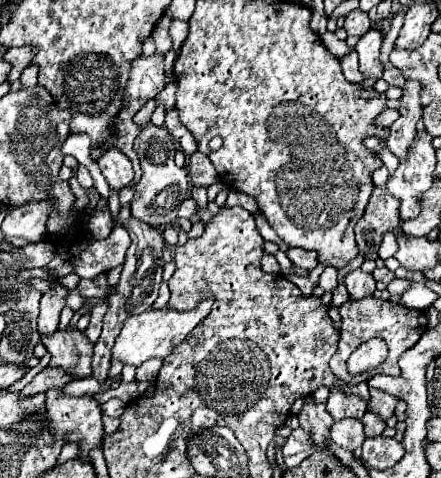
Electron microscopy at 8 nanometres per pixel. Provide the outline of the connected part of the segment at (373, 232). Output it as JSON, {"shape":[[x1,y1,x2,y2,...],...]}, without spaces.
{"shape":[[375,186,371,200,367,204,367,210,355,226,355,238,359,253,349,266,345,266,345,270,339,272,339,278,343,278,349,270,359,268,365,261,365,255,369,252,375,252,381,246,383,234,387,230,395,230,397,224,399,224,399,202,397,202,397,198,393,198,385,188]]}

